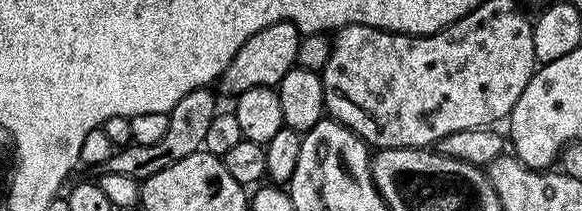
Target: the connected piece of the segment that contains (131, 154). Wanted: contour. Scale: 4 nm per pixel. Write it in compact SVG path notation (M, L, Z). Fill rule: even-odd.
M202 89L187 93L187 97L183 97L183 101L179 101L179 105L175 105L169 112L167 133L163 133L160 141L155 141L155 145L133 143L114 150L113 156L106 161L104 170L111 173L127 173L127 177L144 181L147 177L155 177L155 173L167 169L167 165L175 165L175 161L183 161L183 157L191 157L191 153L202 150L207 129L213 118L219 114L217 99L211 92L212 90Z

